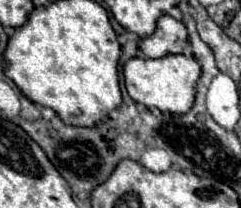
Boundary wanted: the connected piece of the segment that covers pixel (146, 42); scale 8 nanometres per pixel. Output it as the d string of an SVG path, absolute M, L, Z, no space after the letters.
M161 16L157 20L157 28L151 36L139 40L139 50L147 58L159 58L165 54L179 54L187 42L185 26L173 16Z

